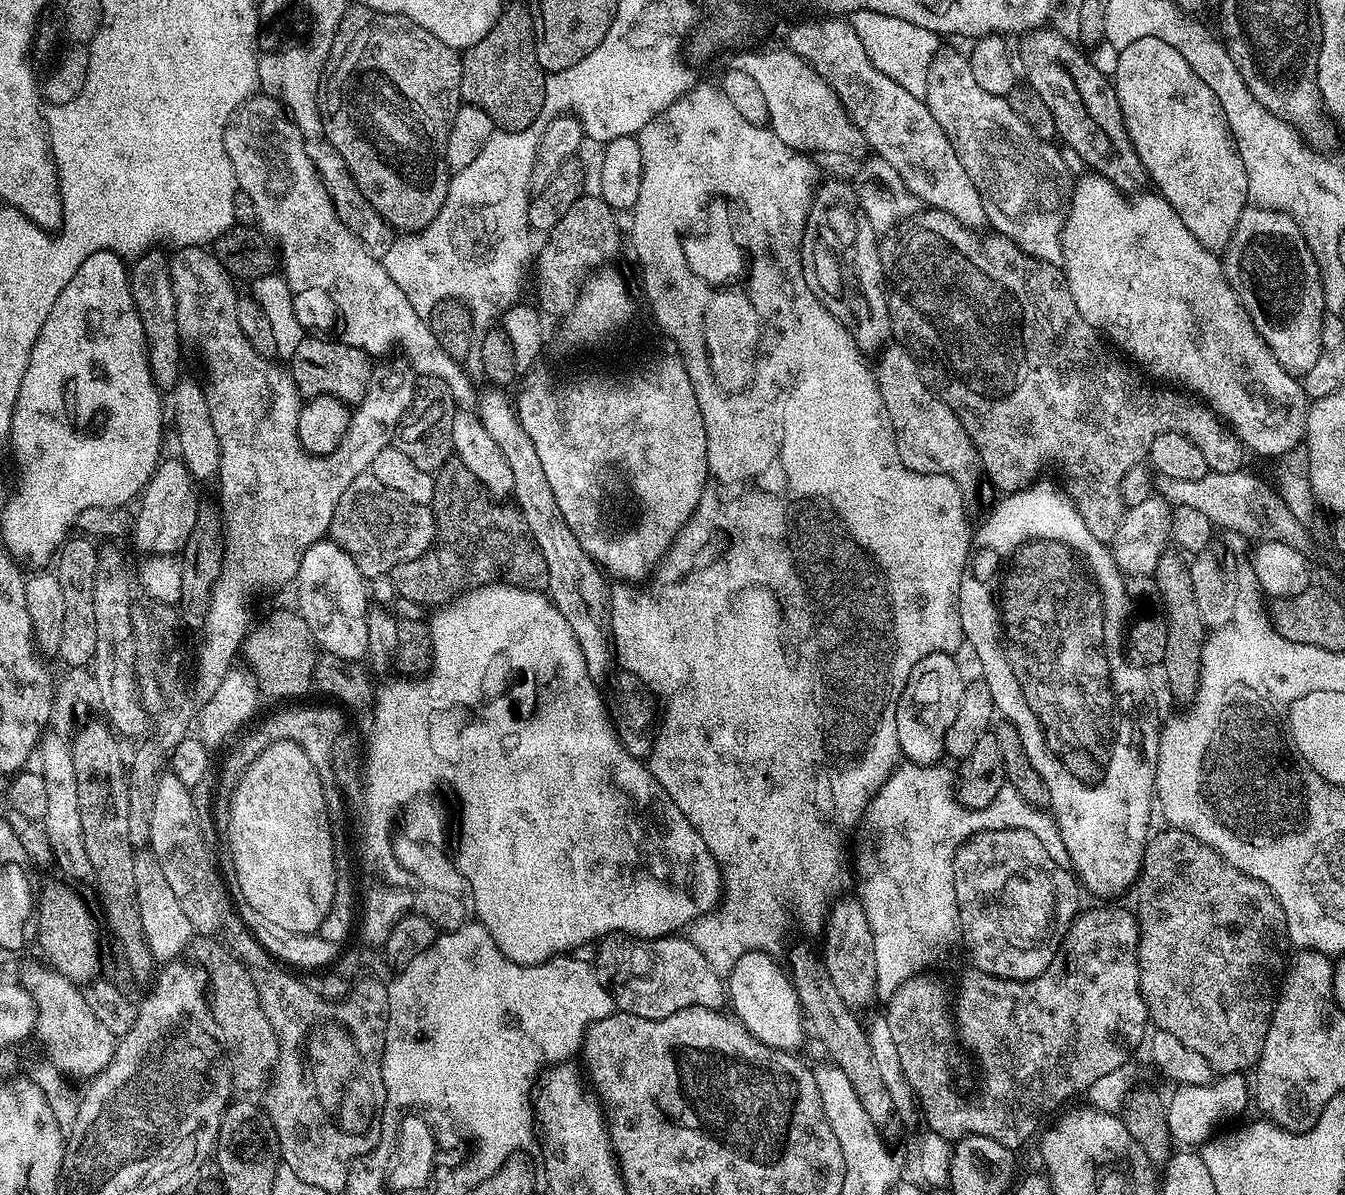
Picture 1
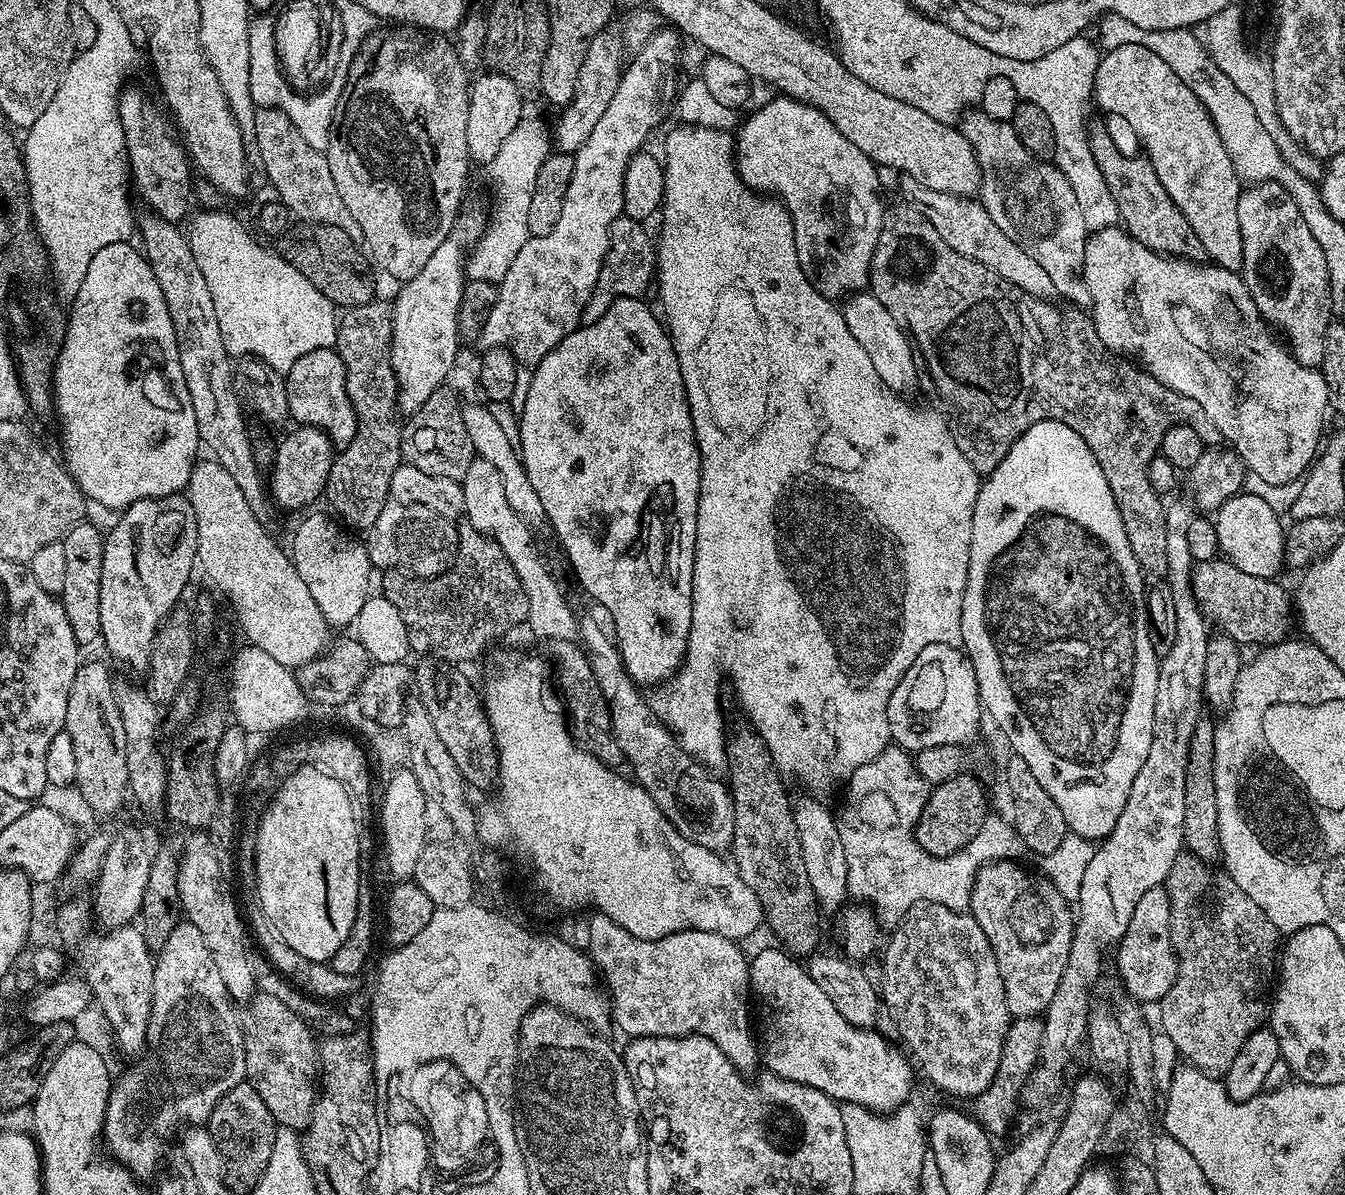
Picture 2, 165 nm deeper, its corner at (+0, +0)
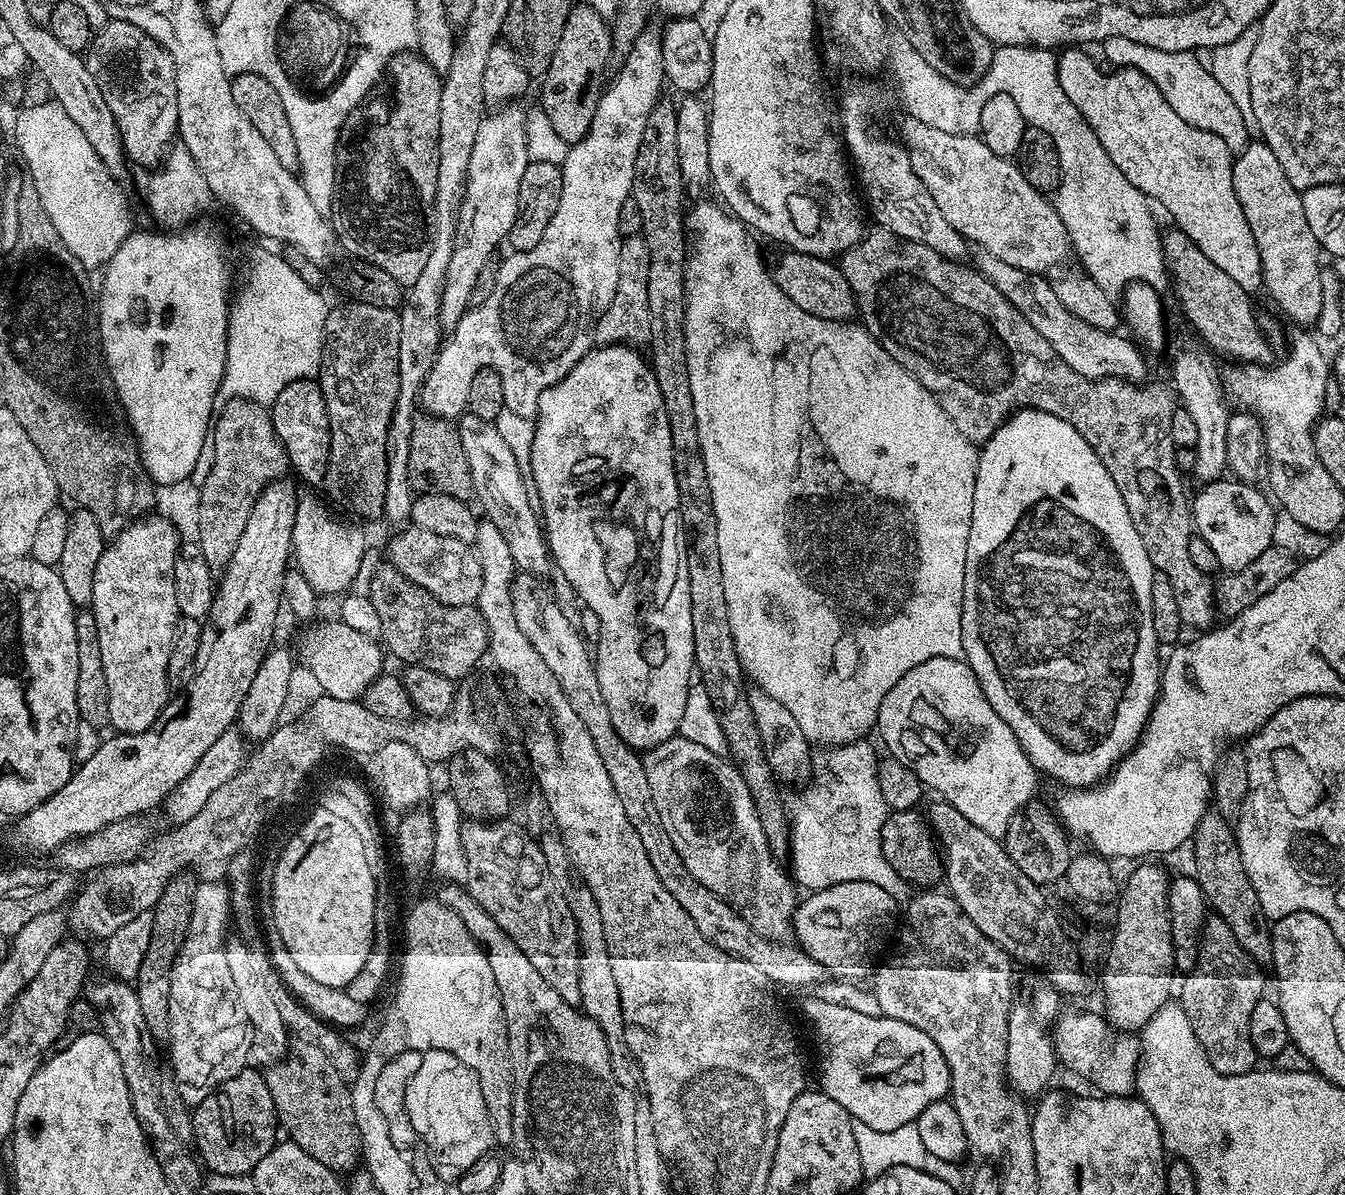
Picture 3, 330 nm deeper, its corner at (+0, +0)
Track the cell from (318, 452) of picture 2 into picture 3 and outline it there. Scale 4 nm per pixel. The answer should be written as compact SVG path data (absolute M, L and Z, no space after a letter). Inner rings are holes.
M288 478L275 480L272 484L266 486L266 490L262 492L258 498L258 502L254 502L254 510L250 510L250 518L246 518L246 530L242 530L242 538L238 538L238 546L234 546L234 554L230 558L230 562L222 570L221 578L218 580L218 587L215 589L215 596L212 599L212 605L209 608L206 619L203 621L200 630L200 641L198 642L198 654L196 661L192 663L192 671L187 677L188 697L184 700L184 713L180 716L180 704L176 698L169 699L168 705L160 712L160 716L154 722L154 726L150 726L146 730L142 730L138 734L130 734L129 732L121 732L112 734L112 737L101 739L98 750L94 750L94 755L86 758L73 771L72 777L66 782L66 786L62 786L62 790L58 790L58 794L50 794L50 798L46 798L46 802L42 802L34 810L24 813L15 821L16 824L12 828L12 844L22 852L49 852L55 853L63 846L67 840L75 840L82 836L89 836L98 830L102 830L106 826L110 826L110 822L118 822L125 820L131 816L144 816L148 814L151 808L159 809L163 805L164 800L178 786L184 778L198 765L206 750L210 750L210 746L214 746L214 742L218 742L218 738L222 738L222 734L233 731L234 725L237 723L239 707L242 706L242 700L249 693L250 686L253 685L254 676L258 672L259 666L262 665L264 659L267 658L269 649L273 647L272 635L276 632L276 619L280 616L280 608L282 610L283 597L283 576L284 572L290 568L290 557L292 556L292 531L294 530L294 522L296 521L296 501L298 499L298 491L294 485L288 481Z

